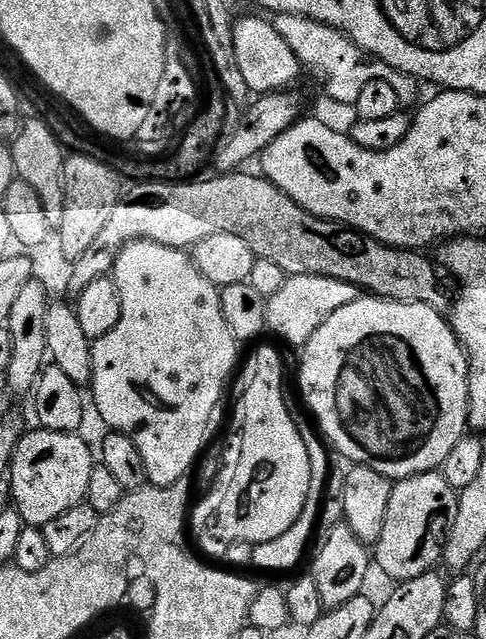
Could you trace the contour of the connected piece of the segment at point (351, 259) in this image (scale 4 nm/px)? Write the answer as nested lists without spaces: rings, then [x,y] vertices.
[[[246,172],[218,174],[211,182],[146,180],[135,185],[138,187],[112,208],[108,225],[88,247],[88,252],[72,262],[73,285],[81,288],[92,284],[92,280],[113,275],[116,260],[129,242],[145,240],[186,250],[208,240],[208,236],[228,232],[243,238],[258,258],[280,264],[287,276],[332,276],[393,302],[428,304],[440,311],[451,305],[452,294],[450,298],[449,288],[438,279],[439,267],[436,262],[434,267],[433,260],[425,258],[425,253],[385,246],[341,222],[318,218],[297,206],[266,177],[242,173]]]

